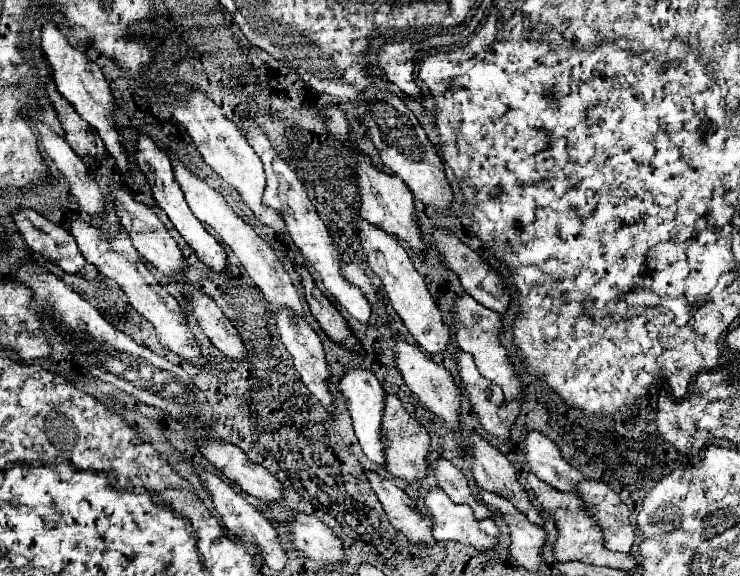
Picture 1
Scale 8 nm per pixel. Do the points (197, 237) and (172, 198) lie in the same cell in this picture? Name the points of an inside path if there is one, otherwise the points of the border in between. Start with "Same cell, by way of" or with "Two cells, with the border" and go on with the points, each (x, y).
Same cell, by way of (182, 218)

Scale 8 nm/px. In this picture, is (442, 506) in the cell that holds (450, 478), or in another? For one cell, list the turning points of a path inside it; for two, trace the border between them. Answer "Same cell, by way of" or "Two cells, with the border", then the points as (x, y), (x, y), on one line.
Two cells, with the border (439, 488), (443, 489), (453, 502), (471, 506), (474, 517), (477, 520), (492, 518)

